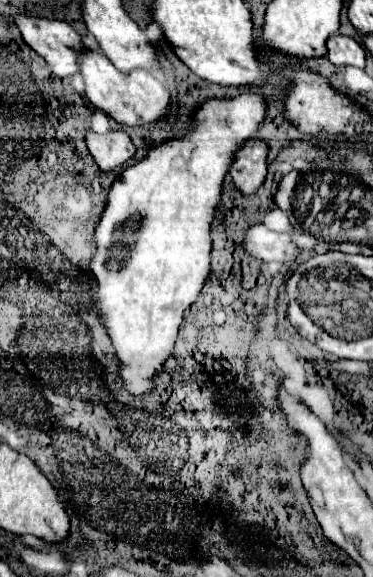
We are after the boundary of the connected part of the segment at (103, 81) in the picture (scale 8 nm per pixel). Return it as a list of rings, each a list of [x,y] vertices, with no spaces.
[[[85,50],[79,58],[79,74],[83,76],[85,96],[89,98],[89,102],[121,124],[151,126],[155,120],[165,116],[165,110],[169,106],[169,92],[163,82],[149,70],[133,70],[131,74],[123,74],[121,70],[115,70],[113,62],[103,54]]]

